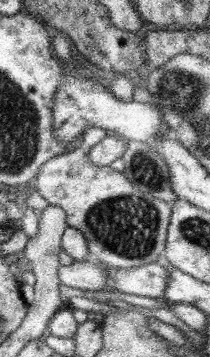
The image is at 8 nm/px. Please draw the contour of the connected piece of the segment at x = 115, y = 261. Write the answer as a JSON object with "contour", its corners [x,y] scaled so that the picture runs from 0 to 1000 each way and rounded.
{"contour":[[[414,359],[362,409],[271,434],[186,468],[176,496],[157,501],[167,532],[233,569],[300,580],[319,602],[310,619],[395,653],[419,683],[429,723],[548,751],[624,751],[748,734],[781,711],[790,667],[814,605],[814,571],[667,538],[581,482],[524,465],[462,465],[424,448],[424,423],[452,401],[490,392],[510,370],[490,359]]]}

